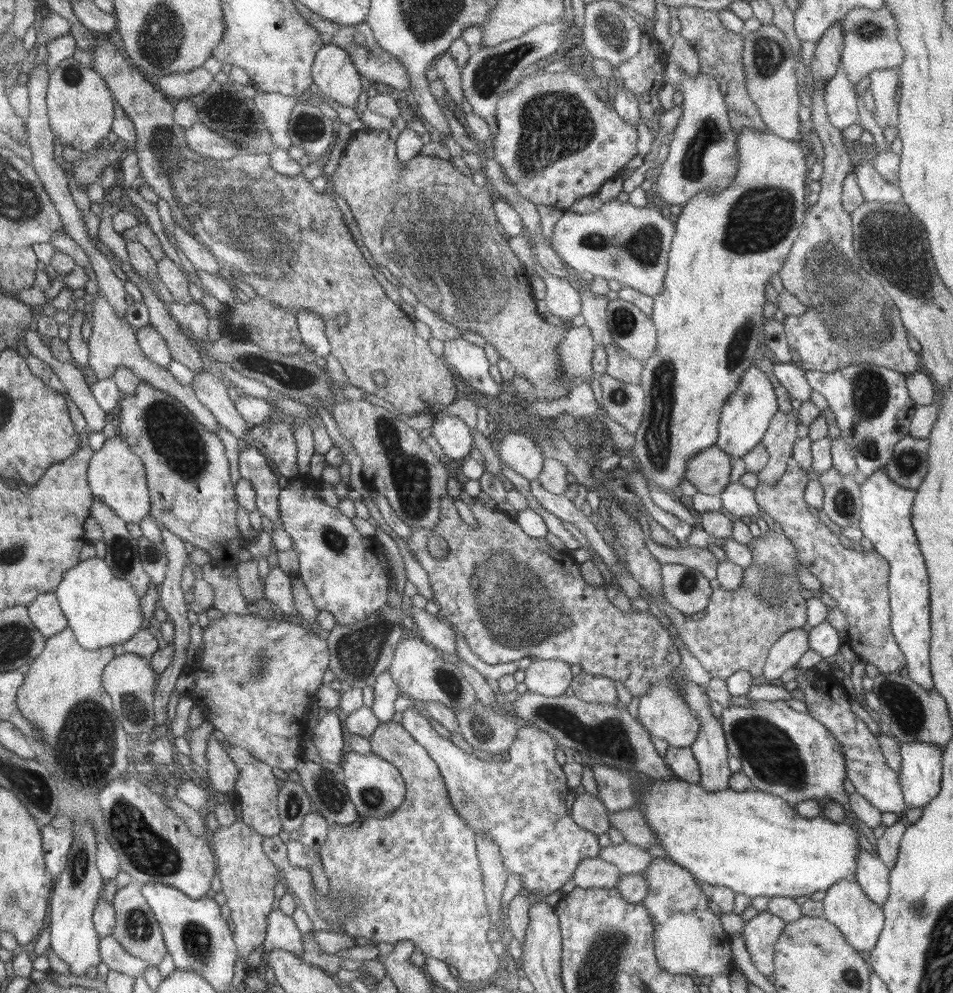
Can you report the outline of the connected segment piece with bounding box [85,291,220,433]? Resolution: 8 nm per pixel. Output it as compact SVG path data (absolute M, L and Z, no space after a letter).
M100 291L98 297L94 296L93 305L93 322L86 329L86 341L89 348L89 367L93 370L94 380L102 380L103 378L113 378L114 371L119 366L129 368L141 380L154 388L160 389L162 392L168 393L176 400L179 400L196 418L200 424L209 432L216 433L219 430L219 422L216 421L212 412L196 398L193 388L188 385L180 384L172 373L159 364L153 363L140 348L137 332L127 323L124 316L118 316L114 307L106 300L106 297Z

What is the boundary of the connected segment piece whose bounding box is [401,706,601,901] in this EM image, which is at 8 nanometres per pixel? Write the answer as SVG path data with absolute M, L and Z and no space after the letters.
M415 706L402 712L402 724L412 738L428 751L438 765L443 776L448 798L455 811L476 833L488 833L495 840L508 874L520 874L522 890L531 899L544 901L553 892L561 890L568 880L573 878L577 864L583 858L598 857L600 845L597 834L578 826L566 809L566 798L570 791L566 775L562 770L562 759L555 738L541 728L523 724L517 732L512 746L503 757L493 757L490 761L470 755L454 745L452 741L441 737L421 713L421 707Z

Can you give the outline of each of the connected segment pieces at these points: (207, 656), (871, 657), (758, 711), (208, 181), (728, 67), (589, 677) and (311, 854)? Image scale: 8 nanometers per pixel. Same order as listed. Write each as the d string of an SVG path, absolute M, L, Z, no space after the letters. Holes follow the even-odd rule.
M223 612L223 615L224 617L220 617L220 619L210 620L208 627L203 629L204 653L199 657L200 660L198 658L198 670L194 673L195 687L193 688L199 698L194 700L196 702L194 707L202 710L205 720L211 722L216 730L220 730L230 745L244 748L244 750L251 752L252 756L272 768L280 768L287 773L294 771L299 763L300 745L305 741L306 724L310 719L308 710L312 704L316 703L316 692L322 684L322 678L326 674L325 670L329 668L329 648L326 636L302 628L293 619L290 621L282 618L264 619L255 614L234 614L233 612Z
M791 457L787 462L785 474L781 476L776 485L759 484L754 491L756 504L758 504L758 508L767 512L774 519L776 526L780 527L791 540L791 543L796 547L799 564L816 576L822 583L822 590L836 600L837 608L844 613L848 621L848 641L846 643L851 646L855 654L866 664L874 664L882 674L898 673L907 666L907 662L891 631L888 562L878 552L866 551L861 547L855 549L844 547L840 543L840 537L826 527L819 517L812 515L808 511L804 501L804 490L808 482L807 472Z
M760 700L753 701L750 707L740 707L734 706L733 704L724 709L721 714L721 725L726 737L727 742L727 751L731 756L736 756L736 758L740 758L740 762L742 762L741 771L750 778L753 784L754 789L761 790L762 792L767 792L773 794L774 796L779 796L782 800L785 800L787 803L792 805L793 807L802 802L803 800L822 800L822 798L830 798L830 800L841 804L844 807L845 812L847 813L846 821L850 823L850 826L856 827L858 829L858 838L859 846L862 849L866 849L869 853L878 856L876 849L872 849L872 845L866 839L866 836L861 833L860 829L854 823L853 817L856 817L855 814L851 810L851 806L849 805L849 794L846 793L844 789L844 779L847 777L846 767L845 767L845 758L844 753L841 749L841 744L835 739L835 736L831 734L831 732L819 721L815 718L812 718L808 713L797 712L796 710L792 710L792 708L786 705L786 702L782 700L776 700L776 702L768 702L768 700Z
M107 36L101 38L102 41L92 50L94 70L133 122L137 136L134 151L141 170L140 180L147 182L159 198L168 201L173 222L200 241L216 257L220 266L230 269L240 268L240 264L252 264L252 268L248 268L248 272L240 272L240 276L258 295L277 306L293 310L295 314L299 310L309 310L318 315L325 323L325 335L329 340L331 354L342 365L350 385L376 394L408 417L419 415L420 412L432 412L436 404L445 407L452 404L457 397L448 364L442 356L432 352L427 340L416 335L415 322L384 293L370 265L360 253L360 248L356 246L335 196L316 192L311 180L306 179L302 172L296 176L276 172L268 159L269 153L251 155L242 152L231 159L216 160L212 168L208 168L210 159L191 150L185 137L185 128L175 123L173 100L155 90L145 75L126 61ZM340 314L348 318L348 323L343 326L336 321ZM377 372L386 376L384 385L374 382Z
M682 6L678 10L678 19L682 23L681 35L695 49L699 58L701 72L710 75L718 82L720 93L728 107L731 127L739 133L743 128L765 131L767 124L760 116L757 106L746 92L742 45L744 39L721 24L716 11L708 11L694 6Z
M584 671L573 677L570 688L574 691L574 696L584 702L616 706L618 700L614 680Z
M289 839L287 844L287 857L292 866L310 871L313 877L313 886L319 892L329 890L329 880L324 872L319 853L304 846L299 840Z

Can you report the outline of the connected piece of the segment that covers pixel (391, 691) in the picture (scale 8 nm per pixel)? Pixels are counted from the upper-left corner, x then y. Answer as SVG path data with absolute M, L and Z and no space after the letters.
M386 669L381 675L378 675L374 683L374 706L372 713L380 723L392 720L396 713L395 702L400 694L397 684L393 681L389 669Z

